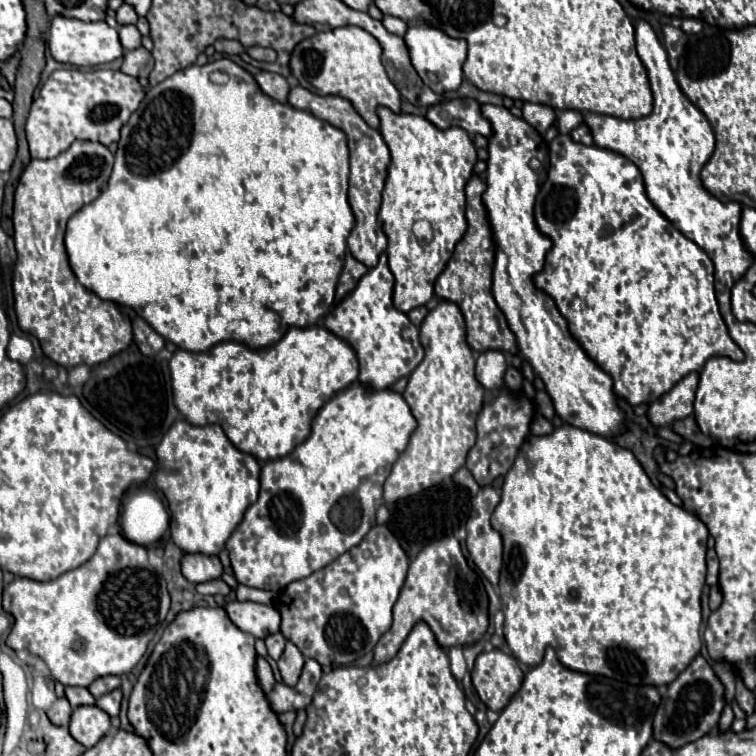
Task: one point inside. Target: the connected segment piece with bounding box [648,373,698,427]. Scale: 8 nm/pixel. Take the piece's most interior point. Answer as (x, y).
(676, 404)

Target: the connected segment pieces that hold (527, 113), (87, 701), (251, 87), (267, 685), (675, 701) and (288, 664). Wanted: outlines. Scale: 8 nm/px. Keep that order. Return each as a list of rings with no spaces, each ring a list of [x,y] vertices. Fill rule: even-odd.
[[[524,103],[522,107],[522,117],[538,131],[538,133],[546,133],[546,129],[552,125],[554,121],[554,109],[546,107],[546,105],[538,105],[538,103]]]
[[[66,687],[66,699],[70,701],[72,707],[80,707],[80,705],[94,705],[96,699],[88,693],[88,689],[84,687]]]
[[[218,59],[204,67],[190,65],[164,79],[162,83],[150,87],[140,107],[122,127],[116,163],[106,191],[102,191],[100,197],[92,203],[84,205],[68,221],[66,251],[70,267],[86,289],[94,291],[100,299],[132,307],[140,317],[148,321],[148,325],[152,325],[152,329],[156,329],[156,333],[160,333],[164,339],[170,339],[180,349],[204,351],[222,341],[244,341],[244,345],[252,345],[252,349],[274,345],[276,341],[280,341],[280,337],[284,337],[288,329],[312,327],[328,313],[340,269],[344,267],[346,237],[350,235],[350,229],[354,225],[354,215],[348,203],[348,173],[350,155],[346,135],[340,129],[326,121],[320,121],[310,111],[294,109],[288,103],[274,101],[258,87],[248,71],[244,71],[230,59]],[[212,71],[226,73],[230,77],[228,83],[212,83]]]
[[[258,657],[258,661],[256,661],[256,675],[258,675],[258,681],[260,681],[264,693],[270,693],[276,685],[276,679],[274,679],[272,667],[268,665],[268,661],[264,657]]]
[[[698,655],[688,665],[688,669],[684,669],[684,673],[680,673],[678,679],[666,687],[658,711],[654,715],[652,725],[654,739],[670,749],[680,749],[688,743],[694,743],[716,729],[724,705],[726,705],[726,689],[722,681],[710,667],[710,663],[704,661],[702,655]]]
[[[288,641],[282,657],[278,659],[278,669],[280,669],[282,681],[284,681],[286,685],[294,687],[294,685],[298,683],[298,677],[300,677],[300,673],[302,673],[302,667],[304,667],[304,657],[302,657],[302,653],[298,651],[296,645],[292,645],[292,643]]]

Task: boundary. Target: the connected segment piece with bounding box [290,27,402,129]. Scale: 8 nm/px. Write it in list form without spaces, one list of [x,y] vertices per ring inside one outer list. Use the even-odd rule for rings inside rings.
[[[338,27],[326,33],[316,33],[304,39],[292,51],[292,75],[298,83],[318,95],[338,95],[348,99],[360,117],[374,129],[378,129],[380,119],[376,107],[384,105],[394,113],[400,113],[400,93],[388,79],[382,65],[380,43],[360,27]]]

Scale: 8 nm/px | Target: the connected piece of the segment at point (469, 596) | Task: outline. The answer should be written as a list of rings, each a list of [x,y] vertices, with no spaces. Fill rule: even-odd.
[[[444,537],[442,541],[426,545],[410,563],[406,583],[394,605],[392,627],[376,643],[372,667],[394,659],[412,627],[420,621],[428,623],[438,645],[446,651],[478,643],[488,629],[488,595],[478,573],[470,569],[462,547],[454,537]]]

